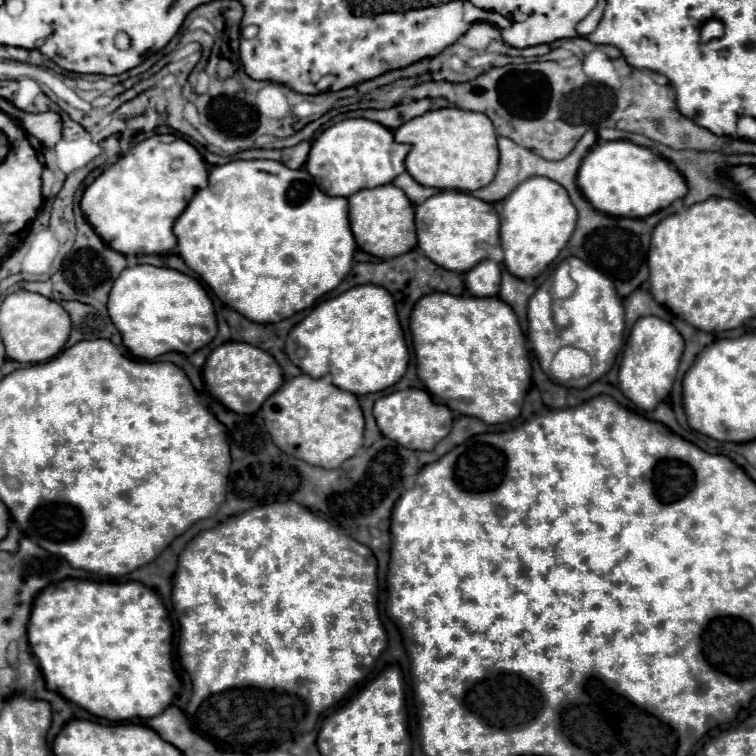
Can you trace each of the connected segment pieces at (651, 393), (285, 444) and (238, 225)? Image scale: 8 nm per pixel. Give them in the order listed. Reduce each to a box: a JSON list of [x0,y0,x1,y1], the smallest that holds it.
[[618,316,684,412],[262,374,364,468],[174,160,356,322]]

